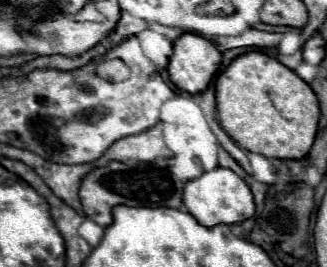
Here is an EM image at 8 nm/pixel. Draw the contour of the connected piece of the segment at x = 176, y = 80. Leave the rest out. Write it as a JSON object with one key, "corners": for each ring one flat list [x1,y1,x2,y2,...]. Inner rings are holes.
{"corners":[[185,32,173,42,173,54,167,64,169,80,189,94,203,92,219,72,221,52,217,46,199,36]]}

